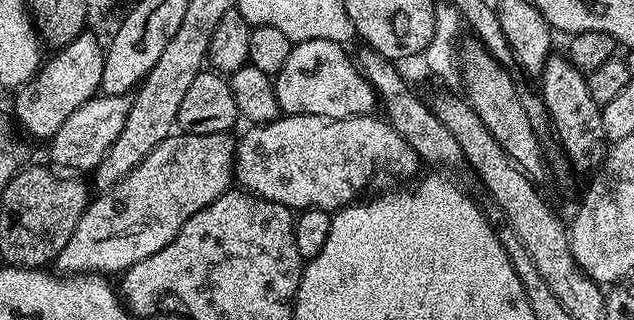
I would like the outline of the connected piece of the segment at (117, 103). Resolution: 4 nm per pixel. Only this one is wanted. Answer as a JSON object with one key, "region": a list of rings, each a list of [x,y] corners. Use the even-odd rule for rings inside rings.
{"region":[[[98,94],[83,102],[83,106],[79,106],[79,110],[75,110],[75,114],[71,114],[71,118],[67,118],[67,122],[63,122],[63,126],[59,126],[59,130],[55,130],[55,134],[47,141],[49,156],[58,164],[56,167],[70,168],[73,174],[92,173],[107,154],[111,142],[115,142],[119,136],[119,130],[123,130],[123,122],[127,122],[130,110],[129,96]]]}

